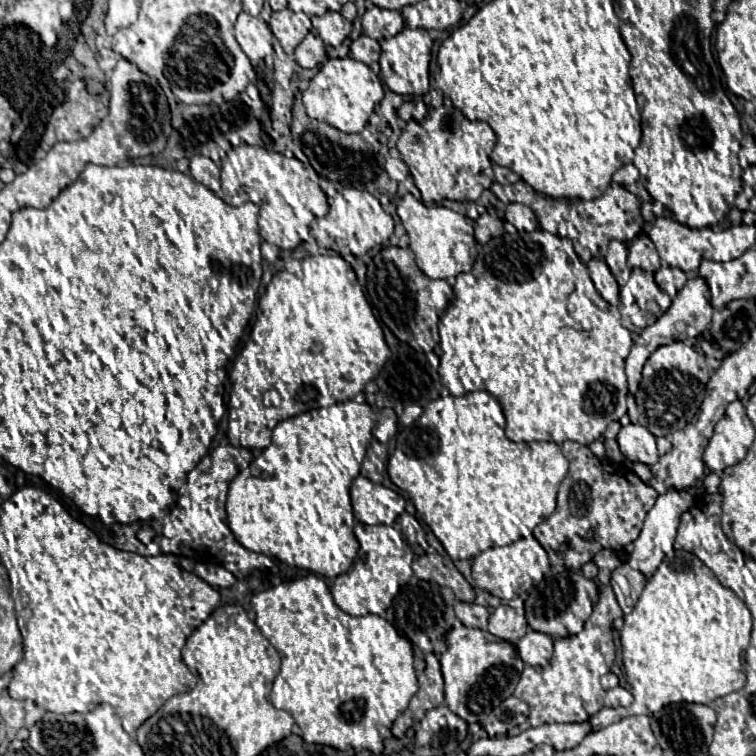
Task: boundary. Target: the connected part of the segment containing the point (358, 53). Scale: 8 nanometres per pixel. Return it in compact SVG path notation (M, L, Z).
M360 35L360 37L354 39L352 45L350 45L350 57L354 57L356 61L362 61L362 63L366 63L366 65L370 65L370 63L378 61L378 57L380 57L380 47L378 47L378 43L376 43L374 39L370 39L370 37L366 37L366 35Z

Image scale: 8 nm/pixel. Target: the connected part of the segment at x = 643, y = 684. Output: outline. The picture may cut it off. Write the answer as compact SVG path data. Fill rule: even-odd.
M676 551L672 559L664 559L656 573L648 579L638 603L632 613L624 617L624 627L620 631L622 661L626 679L630 683L630 693L634 701L628 711L654 714L670 703L702 703L710 705L714 699L734 693L744 687L744 653L750 645L752 615L746 603L736 597L730 589L722 587L696 555L688 551Z

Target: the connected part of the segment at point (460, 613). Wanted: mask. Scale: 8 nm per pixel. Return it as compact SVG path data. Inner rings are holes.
M456 601L454 603L454 611L456 617L466 625L466 627L476 627L476 629L486 629L488 623L488 609L478 605L478 603L464 603L464 601Z

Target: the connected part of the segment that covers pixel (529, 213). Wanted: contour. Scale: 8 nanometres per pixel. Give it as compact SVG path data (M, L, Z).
M510 203L506 209L506 221L512 223L520 231L534 231L538 227L538 219L528 205Z

